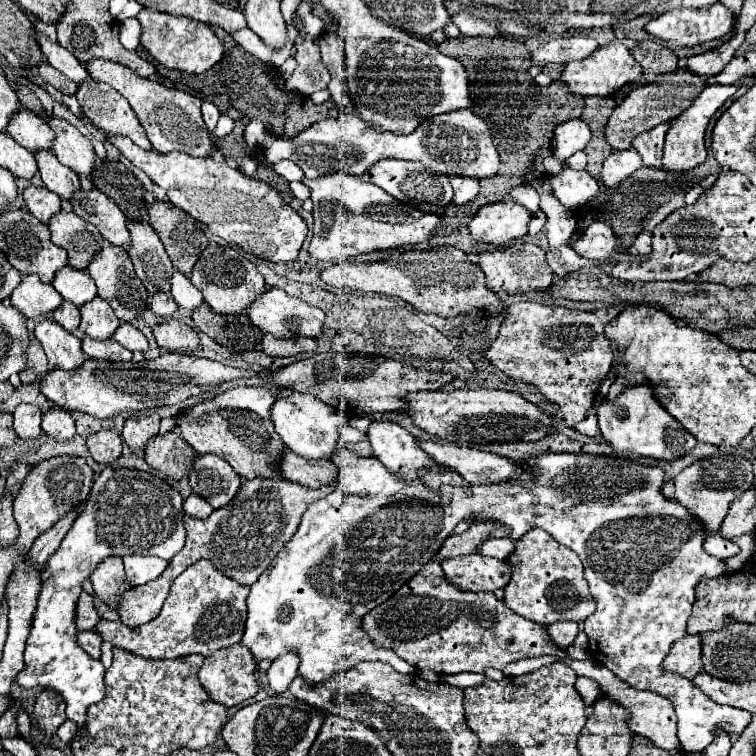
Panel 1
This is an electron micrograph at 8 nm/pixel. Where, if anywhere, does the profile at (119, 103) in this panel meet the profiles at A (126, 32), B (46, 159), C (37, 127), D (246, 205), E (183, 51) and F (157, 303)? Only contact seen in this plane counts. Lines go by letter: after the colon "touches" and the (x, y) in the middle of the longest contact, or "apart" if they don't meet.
A: apart
B: apart
C: apart
D: touches (127, 137)
E: apart
F: apart

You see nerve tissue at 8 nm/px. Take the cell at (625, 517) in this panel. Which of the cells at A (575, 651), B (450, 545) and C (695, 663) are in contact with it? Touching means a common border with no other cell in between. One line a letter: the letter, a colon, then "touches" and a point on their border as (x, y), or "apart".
A: touches (588, 643)
B: touches (441, 544)
C: touches (665, 658)

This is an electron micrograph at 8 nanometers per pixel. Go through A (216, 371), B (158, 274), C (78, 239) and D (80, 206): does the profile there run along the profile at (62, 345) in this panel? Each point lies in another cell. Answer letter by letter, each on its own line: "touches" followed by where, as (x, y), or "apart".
A: touches (69, 369)
B: apart
C: apart
D: apart

